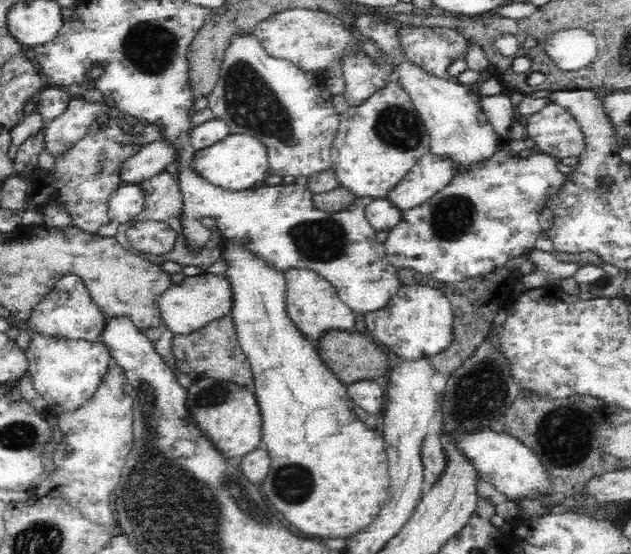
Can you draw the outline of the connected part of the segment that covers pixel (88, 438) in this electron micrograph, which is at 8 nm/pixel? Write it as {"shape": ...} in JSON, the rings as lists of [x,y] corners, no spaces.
{"shape":[[[115,358],[108,363],[95,391],[75,411],[58,415],[58,444],[53,452],[55,470],[34,487],[34,497],[63,499],[97,525],[115,523],[113,499],[109,499],[121,477],[123,461],[133,443],[133,398],[125,393],[127,372]]]}

